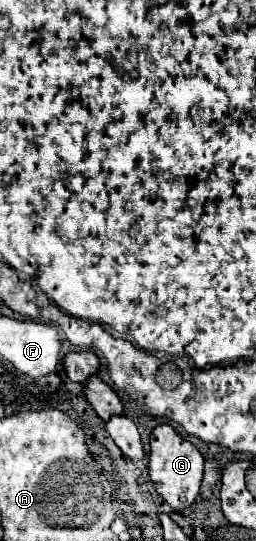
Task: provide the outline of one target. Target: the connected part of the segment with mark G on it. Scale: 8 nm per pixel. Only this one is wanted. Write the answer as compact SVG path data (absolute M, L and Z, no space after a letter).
M158 424L150 432L150 452L148 452L150 480L168 506L172 506L174 510L184 510L194 502L202 482L202 468L204 468L202 454L188 440L184 440L170 424Z

